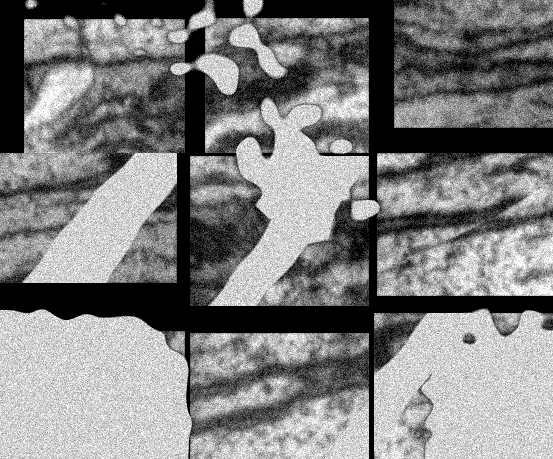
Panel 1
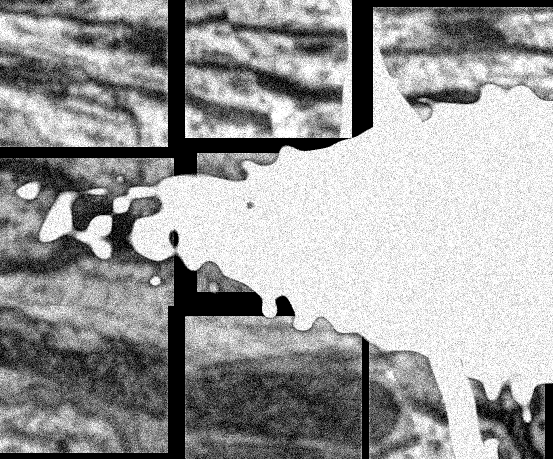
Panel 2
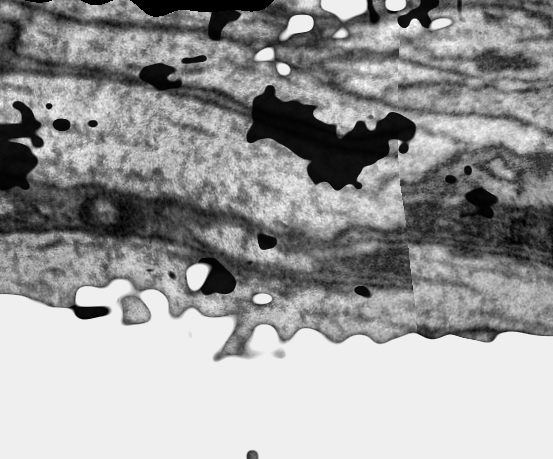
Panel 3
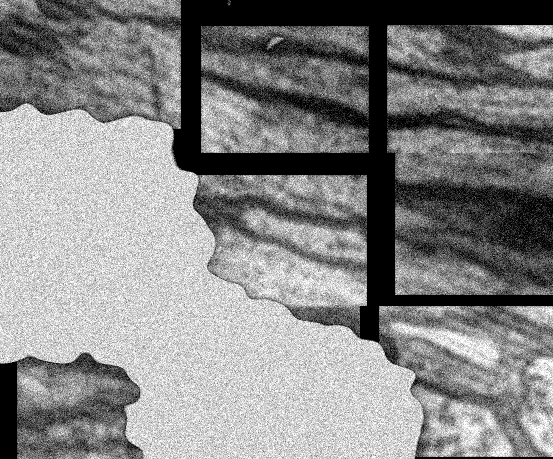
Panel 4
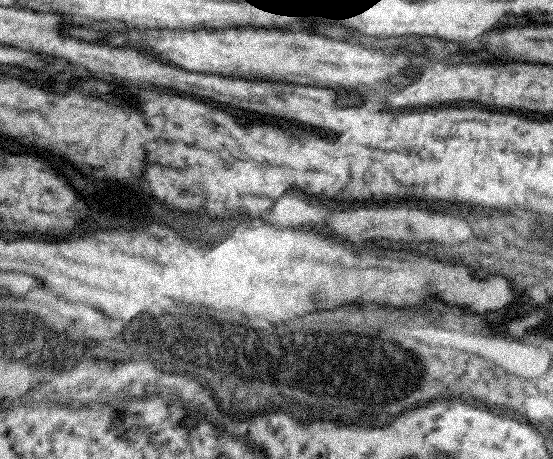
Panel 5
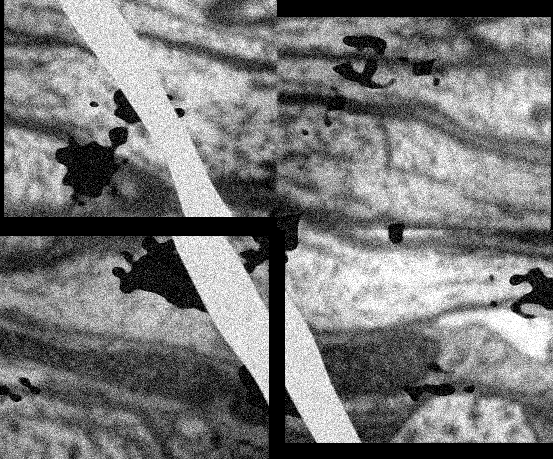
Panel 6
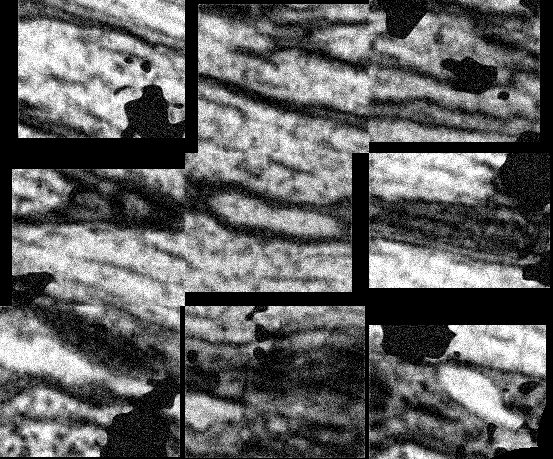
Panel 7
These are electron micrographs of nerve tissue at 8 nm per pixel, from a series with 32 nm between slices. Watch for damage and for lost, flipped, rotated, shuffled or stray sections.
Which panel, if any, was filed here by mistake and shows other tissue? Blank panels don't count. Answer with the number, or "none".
none

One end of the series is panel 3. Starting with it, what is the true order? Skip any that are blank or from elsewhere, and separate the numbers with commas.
3, 1, 7, 6, 4, 2, 5

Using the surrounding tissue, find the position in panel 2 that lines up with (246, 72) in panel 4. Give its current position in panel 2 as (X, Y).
(199, 85)

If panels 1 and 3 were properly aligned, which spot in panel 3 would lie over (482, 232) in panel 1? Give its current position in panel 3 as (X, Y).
(201, 100)

